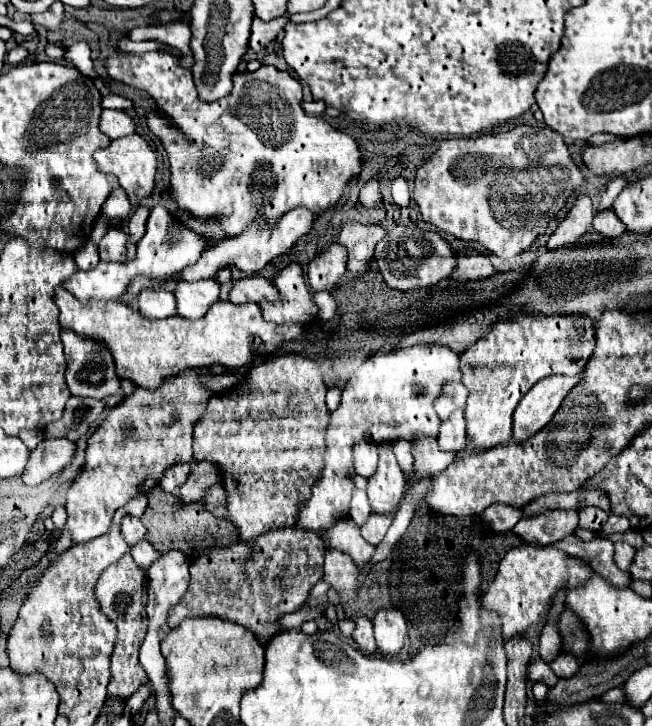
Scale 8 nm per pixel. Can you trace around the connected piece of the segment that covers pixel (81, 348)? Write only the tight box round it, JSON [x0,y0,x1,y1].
[61,329,119,399]

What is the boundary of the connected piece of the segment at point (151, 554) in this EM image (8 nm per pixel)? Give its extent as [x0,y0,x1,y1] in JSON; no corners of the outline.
[131,541,159,571]

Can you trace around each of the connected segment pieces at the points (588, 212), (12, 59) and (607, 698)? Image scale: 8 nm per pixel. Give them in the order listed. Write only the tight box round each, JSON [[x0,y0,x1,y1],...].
[[547,195,593,249],[7,45,28,67],[599,687,626,704]]

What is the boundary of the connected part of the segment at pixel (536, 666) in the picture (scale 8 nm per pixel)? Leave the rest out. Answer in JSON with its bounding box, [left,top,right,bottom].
[529,657,557,687]

